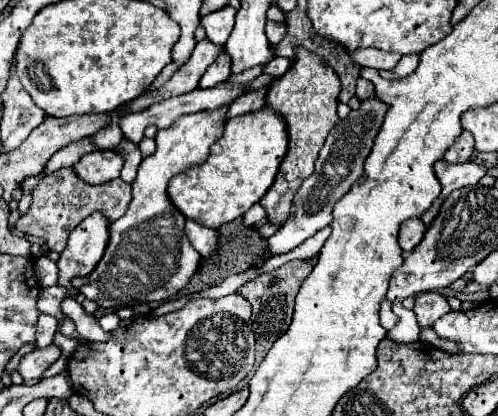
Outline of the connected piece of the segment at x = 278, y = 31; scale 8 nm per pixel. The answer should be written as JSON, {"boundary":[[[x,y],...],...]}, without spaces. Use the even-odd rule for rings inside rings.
{"boundary":[[[266,20],[266,38],[270,44],[278,44],[286,36],[286,26],[280,22]]]}

